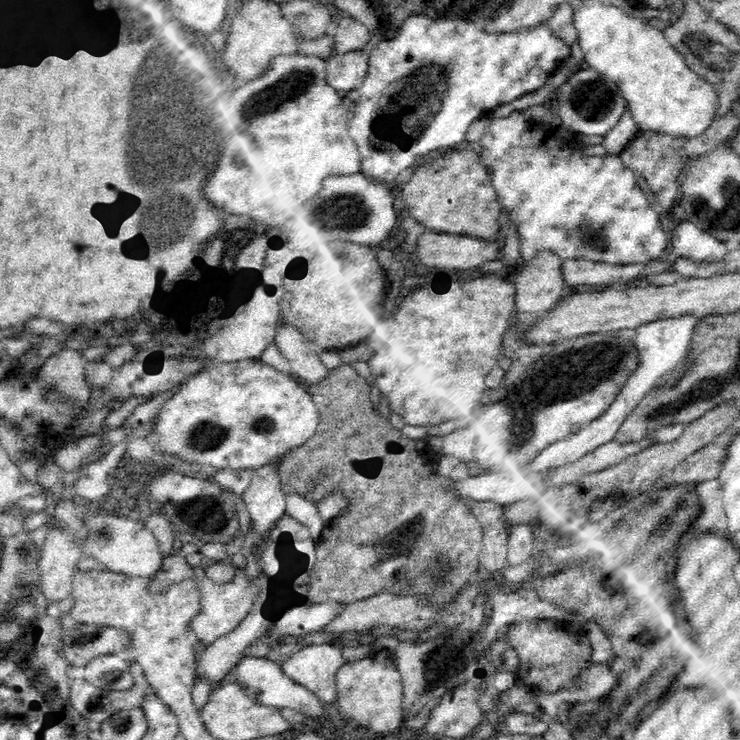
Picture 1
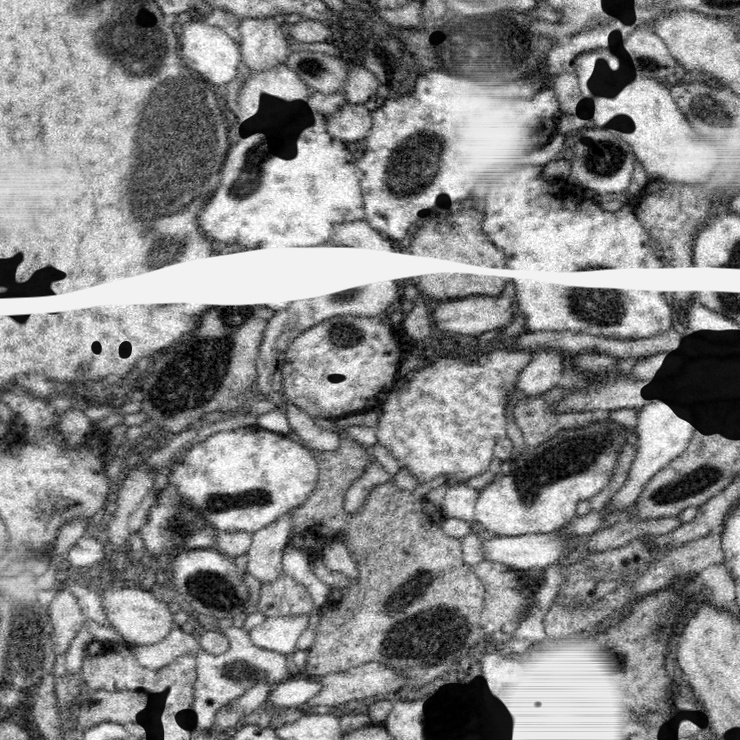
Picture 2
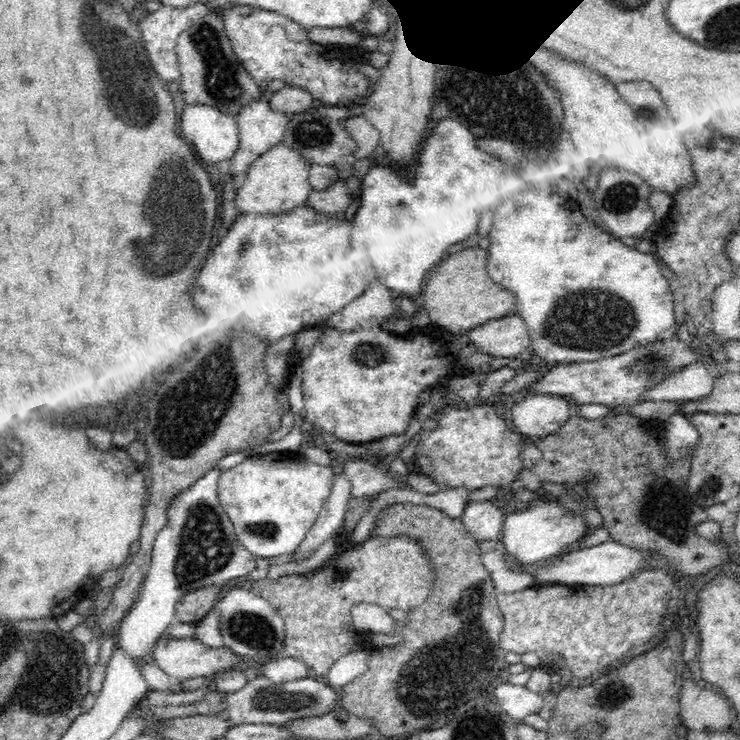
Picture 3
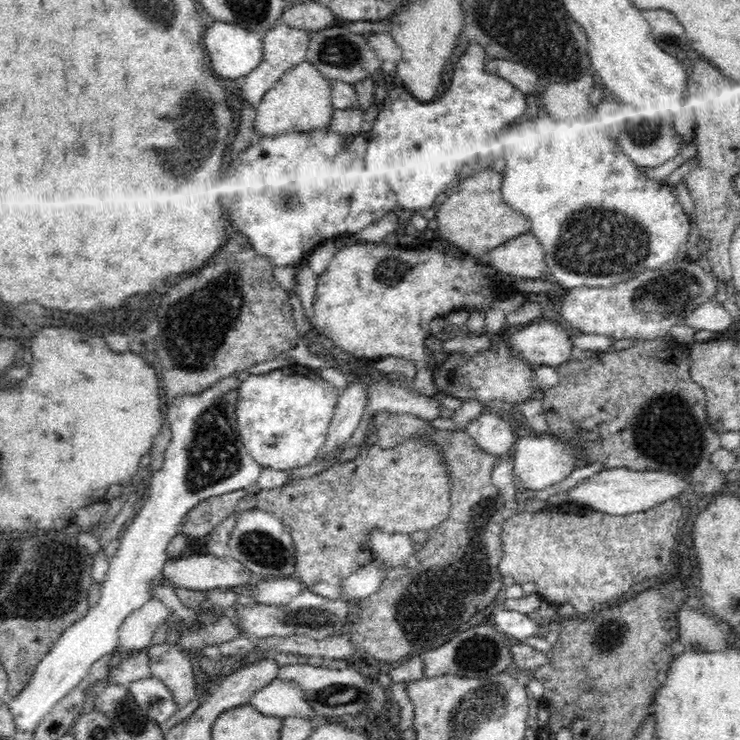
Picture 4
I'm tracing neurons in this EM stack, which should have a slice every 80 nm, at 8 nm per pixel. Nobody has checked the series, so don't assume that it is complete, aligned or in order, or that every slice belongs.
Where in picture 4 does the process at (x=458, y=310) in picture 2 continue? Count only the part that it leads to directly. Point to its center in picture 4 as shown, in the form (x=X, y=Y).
(x=524, y=257)

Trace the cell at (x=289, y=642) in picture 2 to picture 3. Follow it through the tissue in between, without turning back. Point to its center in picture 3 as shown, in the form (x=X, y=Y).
(x=282, y=671)

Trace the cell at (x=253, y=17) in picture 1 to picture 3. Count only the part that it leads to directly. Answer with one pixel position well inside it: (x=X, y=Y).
(x=278, y=182)

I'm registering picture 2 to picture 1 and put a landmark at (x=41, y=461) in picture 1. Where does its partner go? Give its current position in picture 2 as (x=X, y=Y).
(x=42, y=529)

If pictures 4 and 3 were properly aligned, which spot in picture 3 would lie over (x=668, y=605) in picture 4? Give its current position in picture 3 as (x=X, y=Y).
(x=666, y=675)

